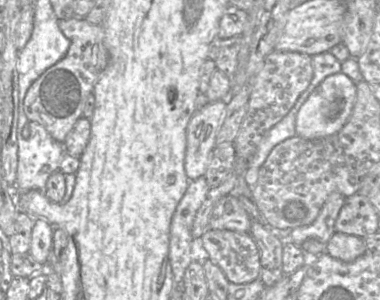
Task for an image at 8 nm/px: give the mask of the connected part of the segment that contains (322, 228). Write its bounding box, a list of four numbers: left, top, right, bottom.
[291,192,345,247]

